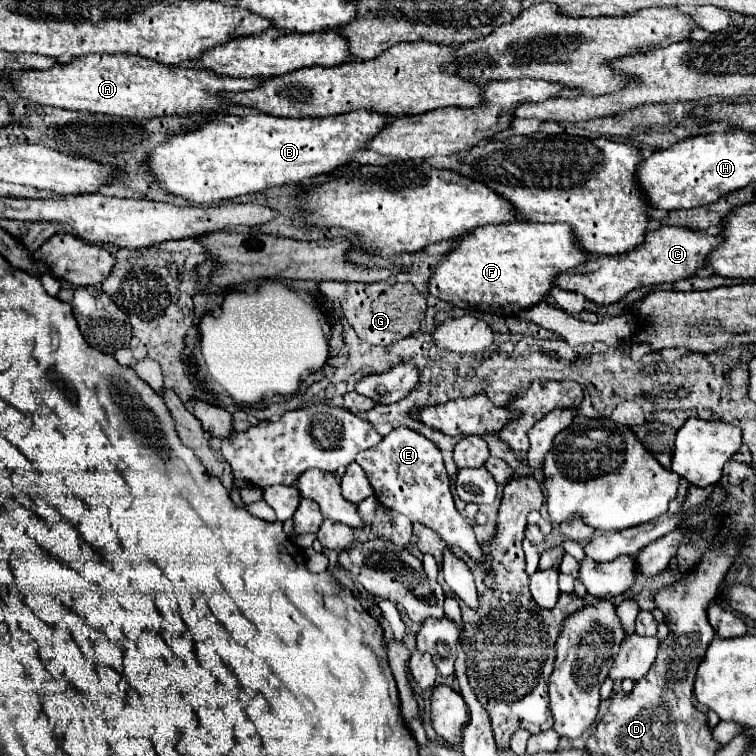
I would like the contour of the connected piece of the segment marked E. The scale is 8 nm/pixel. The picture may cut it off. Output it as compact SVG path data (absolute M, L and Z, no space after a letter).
M397 427L387 437L383 437L377 447L361 451L355 461L365 469L371 487L375 489L375 497L383 507L409 517L413 523L419 521L425 527L437 531L447 545L461 547L471 559L483 559L471 525L457 513L453 505L449 475L443 467L441 451L437 451L437 447L429 439L411 431L409 427Z

